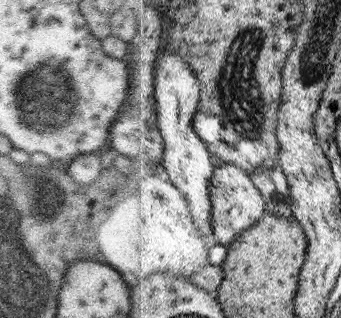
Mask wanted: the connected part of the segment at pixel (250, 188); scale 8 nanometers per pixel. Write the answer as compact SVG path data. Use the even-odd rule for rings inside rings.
M225 163L215 169L214 178L212 178L214 241L228 248L246 230L252 229L252 226L258 224L260 218L266 214L266 200L264 200L262 192L256 188L251 174L244 170L244 167L234 163Z

